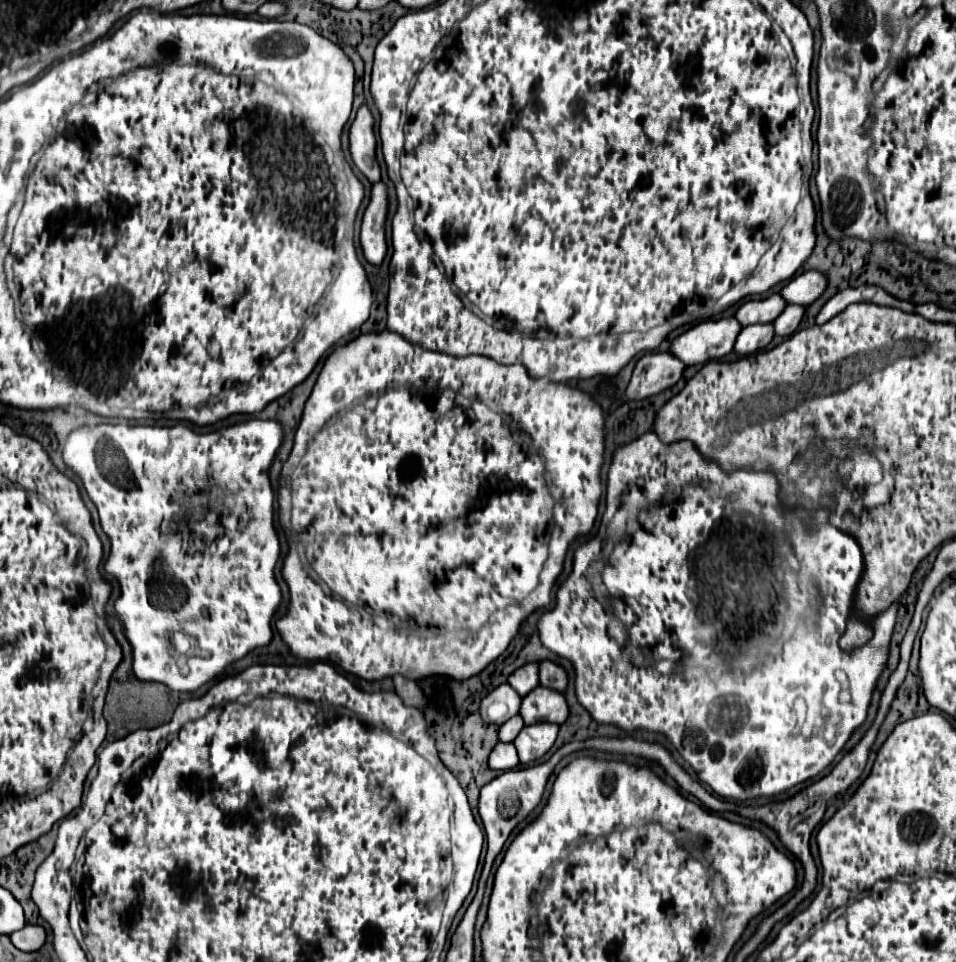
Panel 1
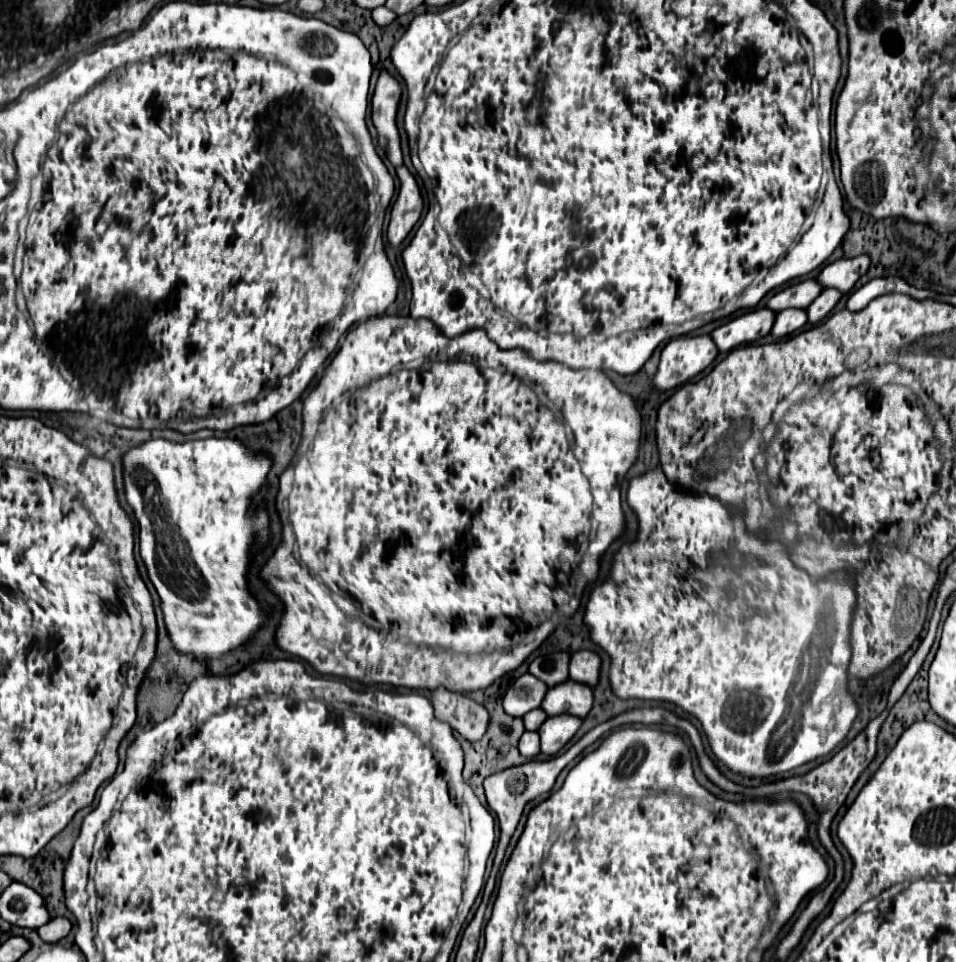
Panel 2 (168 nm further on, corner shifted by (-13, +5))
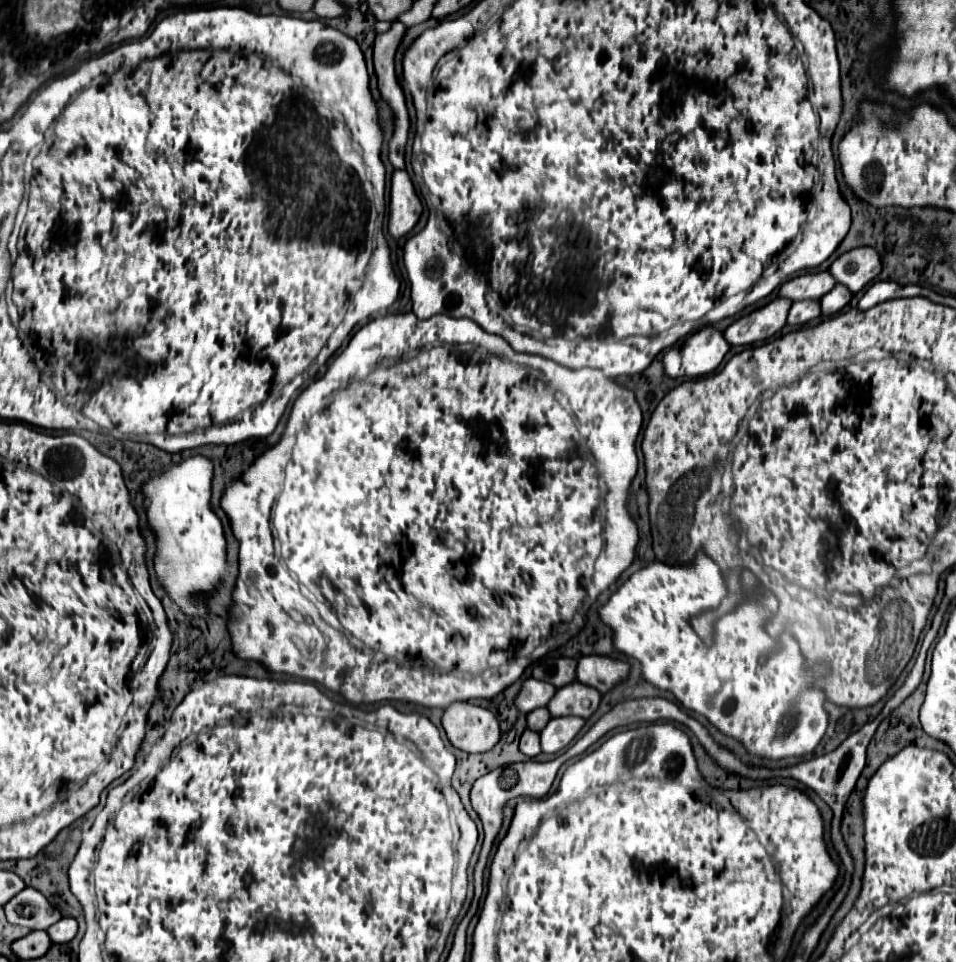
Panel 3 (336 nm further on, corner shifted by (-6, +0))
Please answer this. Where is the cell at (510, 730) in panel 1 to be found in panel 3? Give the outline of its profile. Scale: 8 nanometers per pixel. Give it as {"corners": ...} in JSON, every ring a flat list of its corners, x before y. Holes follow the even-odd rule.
{"corners":[[541,707,541,709,535,709,535,711,531,711,529,715,527,715,527,729,531,729,531,731,541,731,545,725,547,725,547,721,551,719,551,715,549,715,549,711,545,709,545,707]]}

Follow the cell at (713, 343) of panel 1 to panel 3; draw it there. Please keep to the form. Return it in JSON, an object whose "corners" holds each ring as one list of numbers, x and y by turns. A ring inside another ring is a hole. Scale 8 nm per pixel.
{"corners":[[773,299,769,305,749,315,743,315,735,323,731,323,725,329,723,337,729,345,751,345,757,341,765,341,785,325,789,307,791,307,791,301]]}

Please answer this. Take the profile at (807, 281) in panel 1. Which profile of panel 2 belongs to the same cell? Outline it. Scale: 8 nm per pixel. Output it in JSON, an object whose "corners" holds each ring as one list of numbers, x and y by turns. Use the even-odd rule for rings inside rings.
{"corners":[[862,254,856,258,840,258,832,264,828,264,820,276,818,282,824,288,836,288,840,292,850,292,854,288,854,284,860,280,862,274,866,274,870,268,870,256]]}

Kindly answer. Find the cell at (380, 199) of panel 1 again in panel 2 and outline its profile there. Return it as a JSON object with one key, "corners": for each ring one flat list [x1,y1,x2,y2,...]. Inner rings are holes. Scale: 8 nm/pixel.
{"corners":[[406,166,396,168,396,174,400,178,400,192,390,212,390,226,388,226,388,240,392,246,398,246,414,228,414,224,420,220,424,202,420,196,420,188,414,180,414,176,408,172]]}

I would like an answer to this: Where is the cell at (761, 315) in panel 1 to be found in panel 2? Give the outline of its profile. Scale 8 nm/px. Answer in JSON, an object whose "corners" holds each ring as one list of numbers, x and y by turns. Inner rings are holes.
{"corners":[[810,278,810,280,804,280,804,282,792,284,792,286,780,290,778,294,774,294,768,300,768,308,772,308,774,312,786,310,786,308,808,308,818,298,818,294,822,290,824,288,818,284,818,280]]}

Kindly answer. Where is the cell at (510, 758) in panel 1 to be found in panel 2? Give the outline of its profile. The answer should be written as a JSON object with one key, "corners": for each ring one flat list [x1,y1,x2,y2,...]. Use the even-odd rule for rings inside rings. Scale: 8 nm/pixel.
{"corners":[[524,732,518,746,520,746,518,750,526,758,534,758,536,754,540,754,540,736,538,736,538,732]]}

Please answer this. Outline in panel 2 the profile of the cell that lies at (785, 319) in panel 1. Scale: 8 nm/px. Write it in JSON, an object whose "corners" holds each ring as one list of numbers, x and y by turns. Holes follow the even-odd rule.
{"corners":[[826,288,806,310,808,310,808,322,816,324,822,318,826,318,826,314,838,304,838,300,842,298,842,292,836,288]]}

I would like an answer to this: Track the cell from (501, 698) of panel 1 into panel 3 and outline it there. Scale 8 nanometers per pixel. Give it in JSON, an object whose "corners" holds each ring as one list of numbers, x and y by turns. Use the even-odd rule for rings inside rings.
{"corners":[[529,677,527,681,523,681,513,705,519,713,529,713,533,709,545,707,549,703,549,699,555,695,555,687,545,683,545,681,537,681,533,677]]}

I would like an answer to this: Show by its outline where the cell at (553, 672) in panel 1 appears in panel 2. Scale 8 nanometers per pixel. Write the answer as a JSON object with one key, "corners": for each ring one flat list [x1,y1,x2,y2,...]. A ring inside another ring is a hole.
{"corners":[[578,650,572,654,572,660,570,660,570,678,588,686,596,686,600,678,600,666,602,666,602,660,596,652]]}

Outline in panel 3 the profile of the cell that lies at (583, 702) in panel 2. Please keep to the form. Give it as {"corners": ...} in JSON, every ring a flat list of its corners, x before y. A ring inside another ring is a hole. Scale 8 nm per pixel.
{"corners":[[569,683,561,689,557,689,555,697,547,705,551,717,565,717,565,715,577,715,583,719,589,719,597,705,599,705,601,693,589,685,583,683]]}

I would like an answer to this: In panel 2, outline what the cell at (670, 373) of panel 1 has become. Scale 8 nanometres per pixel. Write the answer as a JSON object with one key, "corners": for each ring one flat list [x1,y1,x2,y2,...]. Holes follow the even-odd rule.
{"corners":[[710,336,674,338,662,350,654,386,658,390,676,388,706,370,716,356,718,348]]}

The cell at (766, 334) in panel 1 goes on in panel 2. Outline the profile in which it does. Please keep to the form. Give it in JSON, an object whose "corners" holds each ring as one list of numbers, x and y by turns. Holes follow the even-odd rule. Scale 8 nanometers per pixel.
{"corners":[[786,308,786,310,778,312,778,316,776,316,772,336,784,338,784,336,800,330,806,322,808,322,806,310,802,310,802,308]]}

